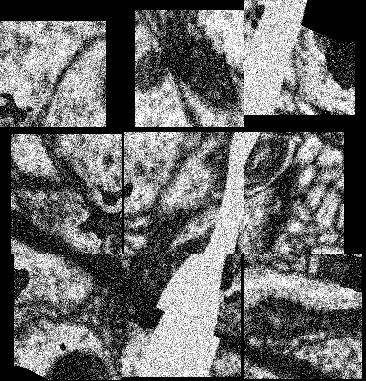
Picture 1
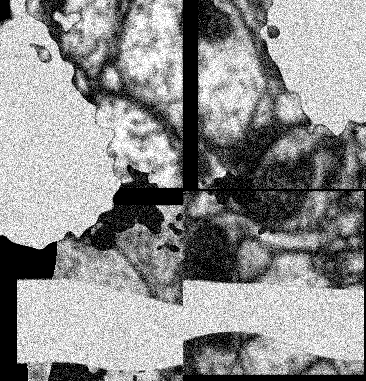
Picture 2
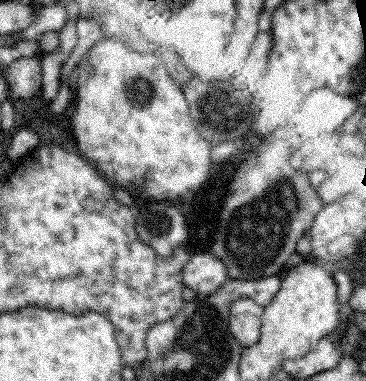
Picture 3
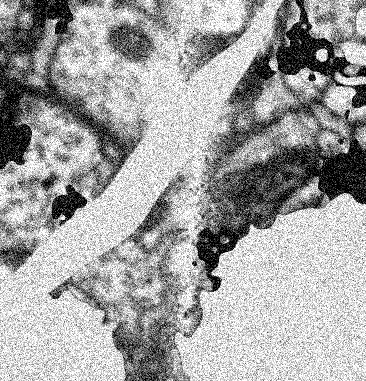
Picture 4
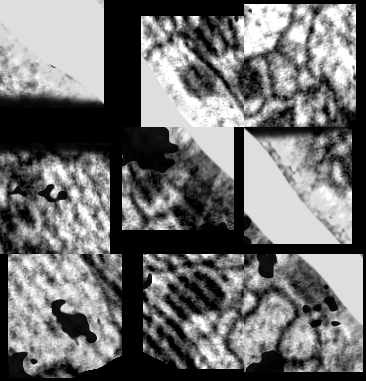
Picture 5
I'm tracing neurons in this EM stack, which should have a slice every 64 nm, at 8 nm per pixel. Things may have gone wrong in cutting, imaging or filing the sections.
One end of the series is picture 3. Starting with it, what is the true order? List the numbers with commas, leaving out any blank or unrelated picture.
3, 4, 2, 5, 1

